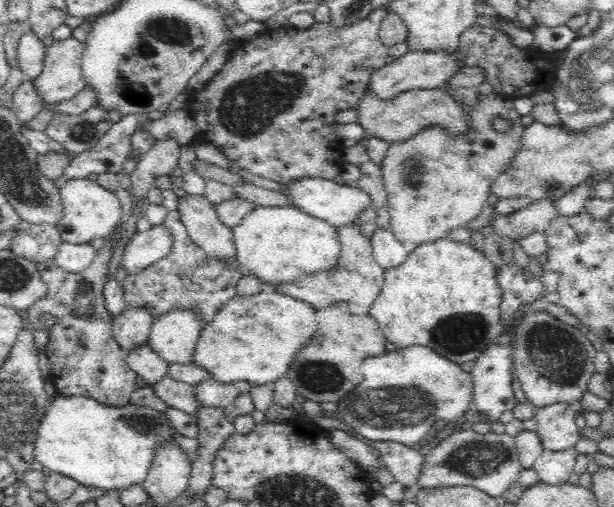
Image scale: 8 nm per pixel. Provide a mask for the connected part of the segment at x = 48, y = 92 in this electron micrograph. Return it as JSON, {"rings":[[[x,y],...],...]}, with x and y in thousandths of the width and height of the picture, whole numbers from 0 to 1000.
{"rings":[[[119,73],[104,81],[90,79],[83,91],[75,95],[72,134],[52,158],[72,203],[88,207],[121,193],[124,185],[142,172],[142,162],[135,152],[135,120],[130,116],[137,103],[138,87],[130,85]]]}

